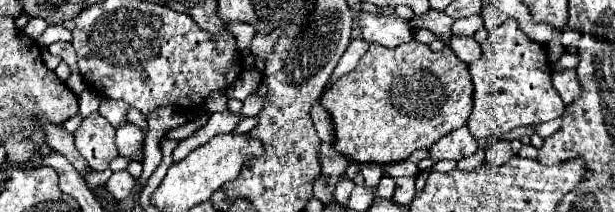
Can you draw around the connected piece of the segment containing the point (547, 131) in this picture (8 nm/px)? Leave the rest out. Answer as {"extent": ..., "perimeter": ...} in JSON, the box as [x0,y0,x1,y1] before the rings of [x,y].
{"extent":[535,117,563,137],"perimeter":[[[559,117],[559,119],[555,119],[555,121],[547,121],[547,123],[537,125],[537,127],[535,127],[535,129],[537,129],[537,135],[541,135],[541,137],[551,137],[555,131],[559,131],[561,121],[563,121],[563,117]]]}

